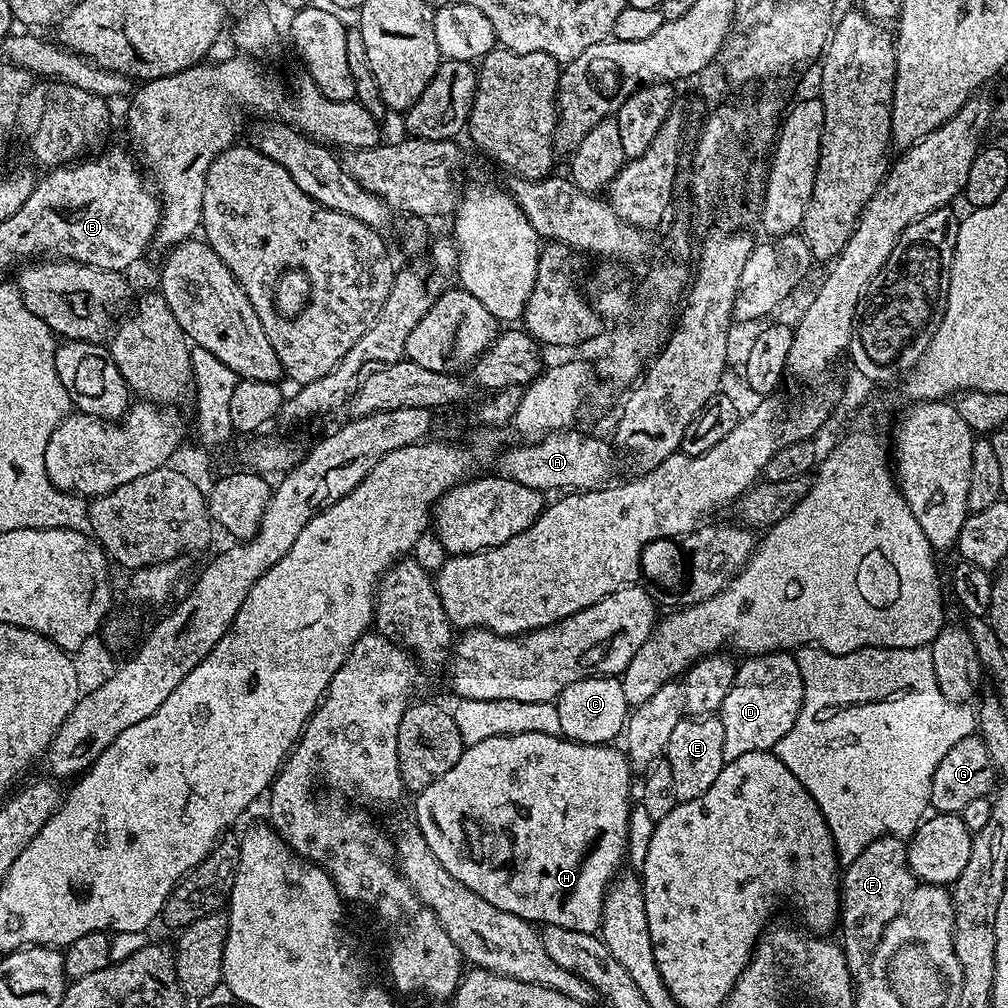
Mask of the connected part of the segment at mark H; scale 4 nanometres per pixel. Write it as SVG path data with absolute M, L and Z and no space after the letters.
M533 732L530 734L514 734L513 736L495 736L494 738L486 738L486 742L467 745L462 754L462 758L458 758L458 762L455 766L450 770L446 770L446 774L442 774L442 778L438 778L430 786L426 786L426 790L422 790L415 797L416 820L414 820L414 824L415 827L420 829L422 838L426 838L426 846L430 846L434 858L438 858L438 862L442 862L442 866L446 866L446 870L450 870L450 874L454 874L454 878L458 878L458 882L462 882L462 886L470 886L470 890L474 890L474 894L478 894L478 898L486 898L486 902L490 902L490 906L498 906L498 910L506 910L506 914L514 914L518 918L529 921L536 926L543 926L546 924L549 924L550 926L566 926L566 930L582 930L583 932L595 933L600 927L604 895L608 892L608 885L616 879L626 860L626 853L628 851L628 819L630 818L630 814L634 807L634 792L632 796L632 775L634 775L634 769L632 765L628 763L627 755L616 746L605 746L603 744L578 744L576 741L569 740L563 735L551 736L550 734L534 734Z

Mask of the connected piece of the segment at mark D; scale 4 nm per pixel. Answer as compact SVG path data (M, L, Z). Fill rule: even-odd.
M791 651L767 652L761 656L741 659L736 670L734 686L730 686L730 694L726 694L726 702L722 702L718 713L722 722L722 754L725 761L742 758L742 754L775 749L776 743L786 738L786 734L790 734L790 726L794 726L802 710L803 697L802 674L798 670L798 662Z

